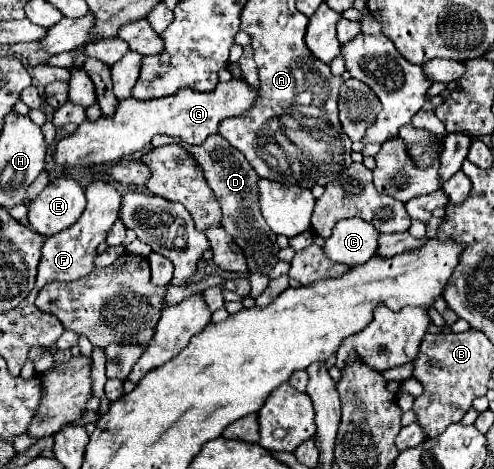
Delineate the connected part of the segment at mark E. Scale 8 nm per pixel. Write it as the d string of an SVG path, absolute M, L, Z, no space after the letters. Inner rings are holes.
M58 177L28 203L28 221L44 237L74 225L86 207L84 189L70 177Z

